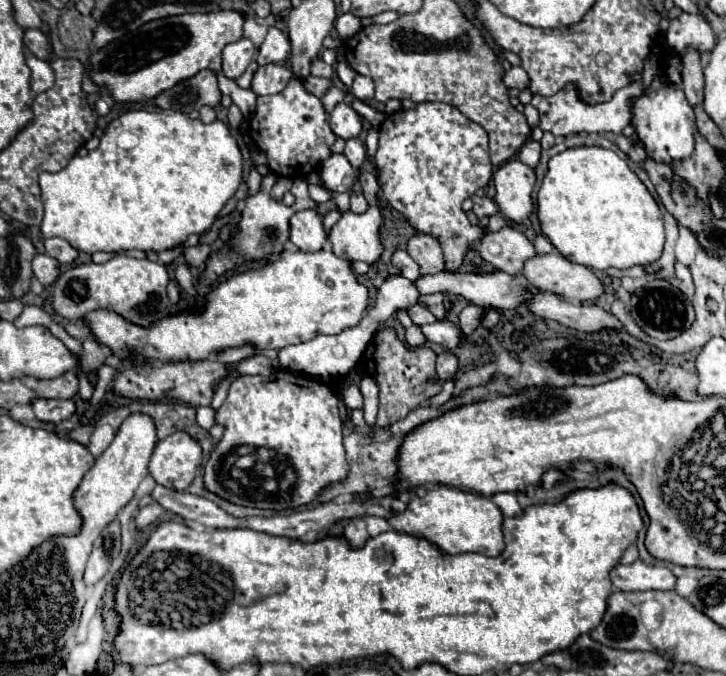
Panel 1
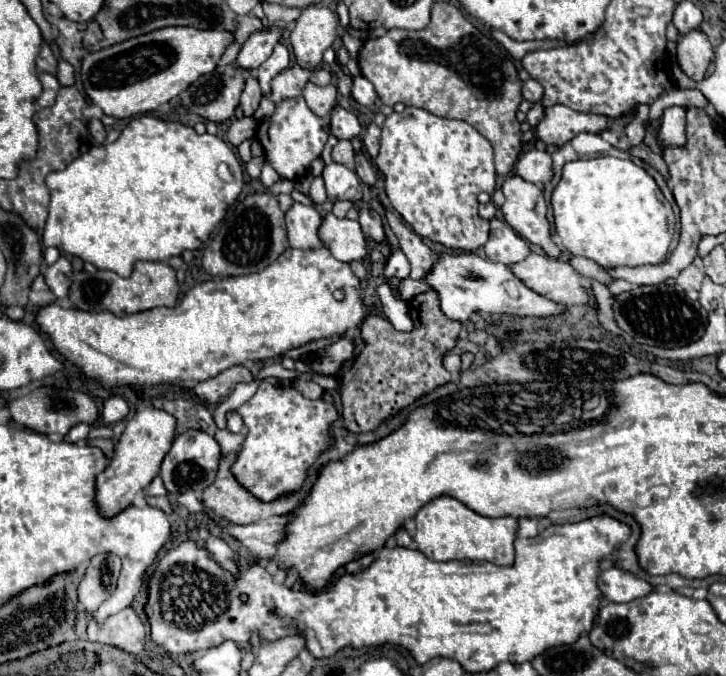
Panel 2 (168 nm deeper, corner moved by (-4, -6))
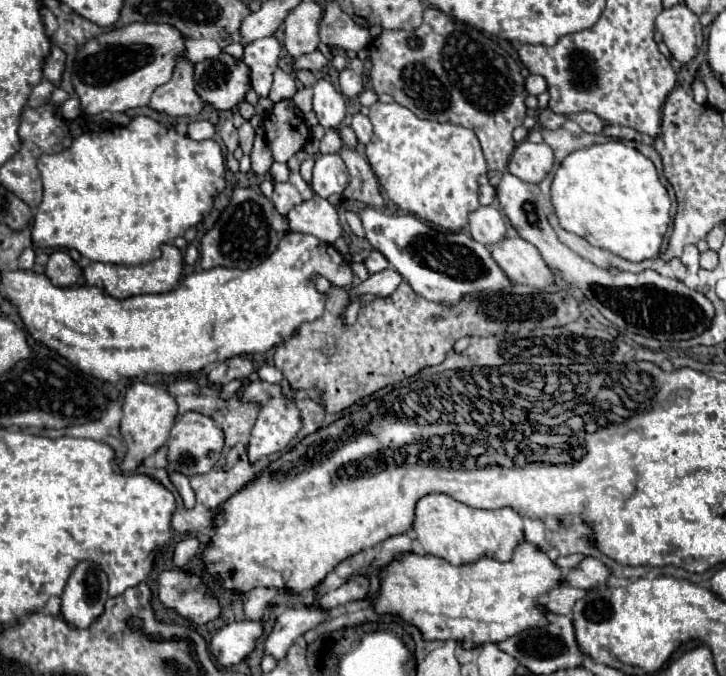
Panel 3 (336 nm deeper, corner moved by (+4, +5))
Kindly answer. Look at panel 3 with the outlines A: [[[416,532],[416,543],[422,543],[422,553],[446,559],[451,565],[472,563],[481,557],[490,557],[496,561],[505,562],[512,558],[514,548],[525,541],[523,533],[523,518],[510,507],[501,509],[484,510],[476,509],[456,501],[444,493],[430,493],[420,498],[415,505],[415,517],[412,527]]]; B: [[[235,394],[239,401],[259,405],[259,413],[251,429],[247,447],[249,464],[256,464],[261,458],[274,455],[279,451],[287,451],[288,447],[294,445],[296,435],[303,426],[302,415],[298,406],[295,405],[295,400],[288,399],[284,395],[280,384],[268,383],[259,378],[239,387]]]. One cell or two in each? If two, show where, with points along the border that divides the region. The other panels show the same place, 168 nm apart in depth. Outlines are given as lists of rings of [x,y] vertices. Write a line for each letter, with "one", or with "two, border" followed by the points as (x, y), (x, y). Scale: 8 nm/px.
A: one
B: one

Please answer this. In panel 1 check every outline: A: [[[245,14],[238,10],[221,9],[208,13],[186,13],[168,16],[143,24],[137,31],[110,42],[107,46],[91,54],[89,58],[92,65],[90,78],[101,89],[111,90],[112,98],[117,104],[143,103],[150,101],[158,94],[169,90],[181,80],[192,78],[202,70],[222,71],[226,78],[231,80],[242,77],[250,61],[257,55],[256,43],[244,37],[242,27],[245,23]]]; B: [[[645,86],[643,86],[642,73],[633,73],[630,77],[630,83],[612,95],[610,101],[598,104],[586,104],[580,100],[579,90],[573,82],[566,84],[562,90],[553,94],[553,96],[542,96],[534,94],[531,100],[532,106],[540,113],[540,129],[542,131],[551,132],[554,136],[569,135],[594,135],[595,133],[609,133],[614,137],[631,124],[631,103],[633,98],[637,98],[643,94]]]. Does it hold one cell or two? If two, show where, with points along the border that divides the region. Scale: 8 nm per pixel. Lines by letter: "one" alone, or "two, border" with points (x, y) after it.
A: two, border (243, 37), (228, 43), (221, 50), (221, 70)
B: one

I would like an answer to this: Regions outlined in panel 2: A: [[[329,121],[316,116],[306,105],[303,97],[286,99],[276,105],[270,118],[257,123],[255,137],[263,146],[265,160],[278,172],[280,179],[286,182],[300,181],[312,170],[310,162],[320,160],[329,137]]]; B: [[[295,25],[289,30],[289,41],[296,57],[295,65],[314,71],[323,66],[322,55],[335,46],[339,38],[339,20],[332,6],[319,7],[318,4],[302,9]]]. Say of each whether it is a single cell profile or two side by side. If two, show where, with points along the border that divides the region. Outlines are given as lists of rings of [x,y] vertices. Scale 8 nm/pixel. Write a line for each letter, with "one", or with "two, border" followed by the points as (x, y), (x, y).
A: one
B: one

